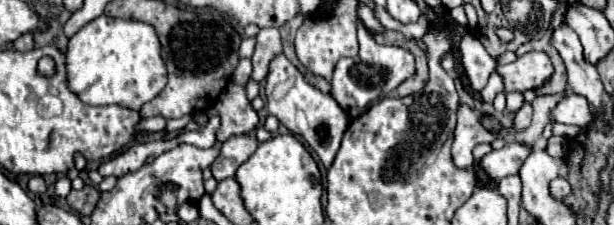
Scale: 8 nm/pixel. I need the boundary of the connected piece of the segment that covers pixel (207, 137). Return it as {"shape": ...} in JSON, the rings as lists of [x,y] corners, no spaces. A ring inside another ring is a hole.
{"shape":[[[214,107],[207,109],[206,112],[209,115],[206,127],[202,131],[190,131],[190,133],[176,135],[176,143],[192,143],[192,145],[203,149],[216,143],[216,132],[220,126],[220,117]]]}

